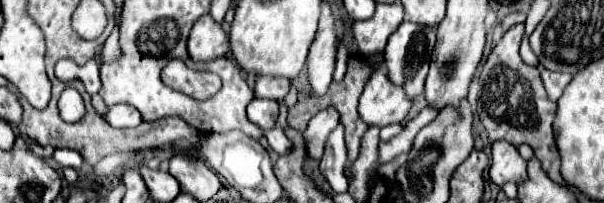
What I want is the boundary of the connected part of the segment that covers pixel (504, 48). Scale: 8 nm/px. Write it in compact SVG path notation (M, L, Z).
M514 25L504 33L500 43L494 47L490 57L484 63L480 79L484 81L482 95L478 97L478 115L482 125L488 131L492 141L508 141L512 145L528 143L534 149L534 155L540 159L544 173L562 183L560 175L560 153L556 149L556 139L552 131L556 103L548 101L542 77L536 67L530 67L520 57L520 41L524 35L524 25Z

